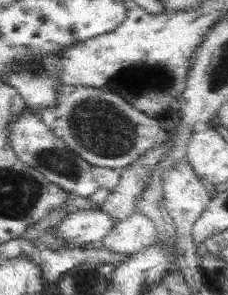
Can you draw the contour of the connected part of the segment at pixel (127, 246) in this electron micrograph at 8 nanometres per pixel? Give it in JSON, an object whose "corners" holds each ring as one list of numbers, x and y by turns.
{"corners":[[135,212,116,224,100,243,115,253,135,255,154,245,156,237,151,219]]}

